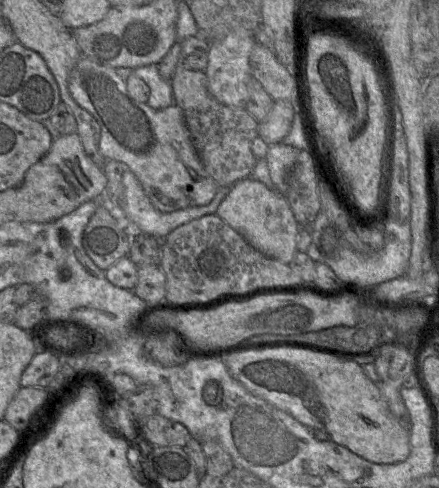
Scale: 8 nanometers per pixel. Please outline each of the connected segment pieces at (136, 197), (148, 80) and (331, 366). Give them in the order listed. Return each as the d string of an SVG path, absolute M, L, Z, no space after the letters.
M127 168L122 174L122 184L124 187L122 196L122 210L126 217L129 219L133 227L138 230L138 232L153 236L158 239L164 239L173 230L192 220L201 218L205 215L216 214L216 211L225 198L226 191L228 190L219 189L213 200L206 206L190 207L170 213L163 213L154 208L136 176Z
M157 65L142 66L135 69L116 68L116 72L122 79L134 74L143 80L149 87L149 98L146 104L155 109L162 110L173 104L173 92L171 81L164 79Z
M250 346L238 350L219 350L214 349L208 351L212 358L221 358L222 362L227 367L231 376L240 382L251 394L259 397L274 407L288 413L307 428L320 429L329 435L330 440L349 449L358 456L378 464L392 464L402 462L407 459L410 454L410 434L408 428L398 420L390 411L386 401L384 400L381 391L363 371L362 367L355 361L336 357L329 354L323 354L314 350L309 350L296 346L281 346L281 347L259 347Z

